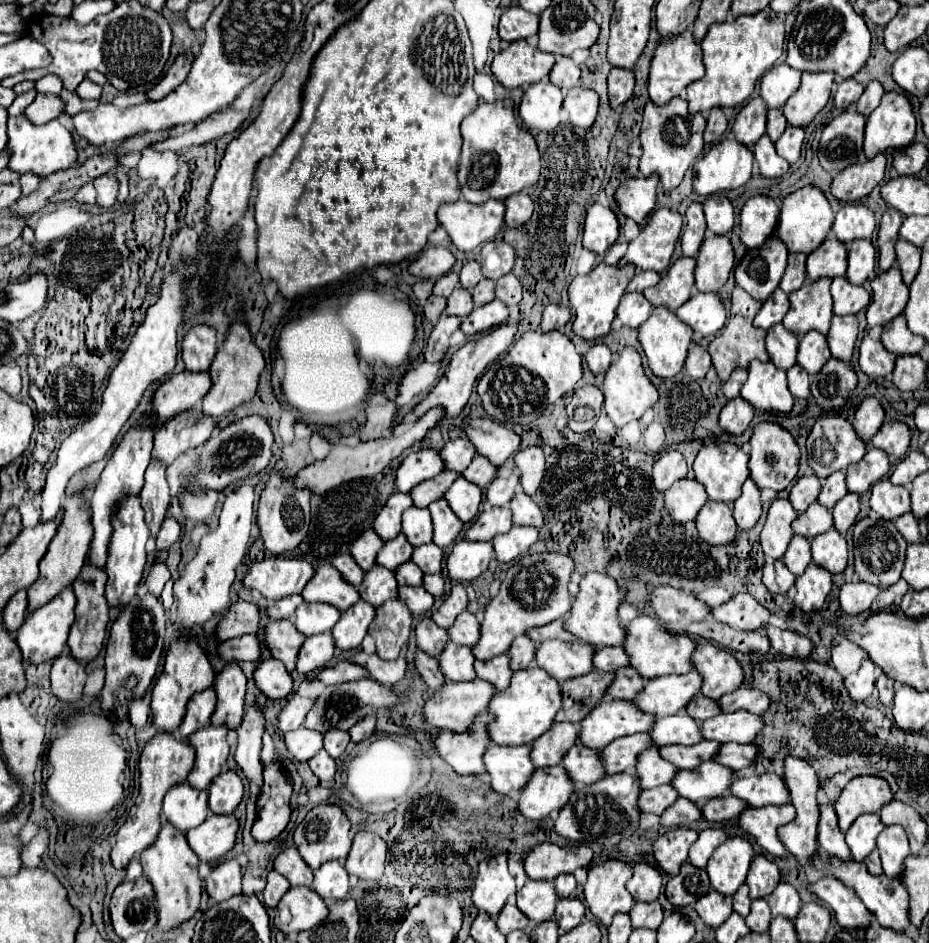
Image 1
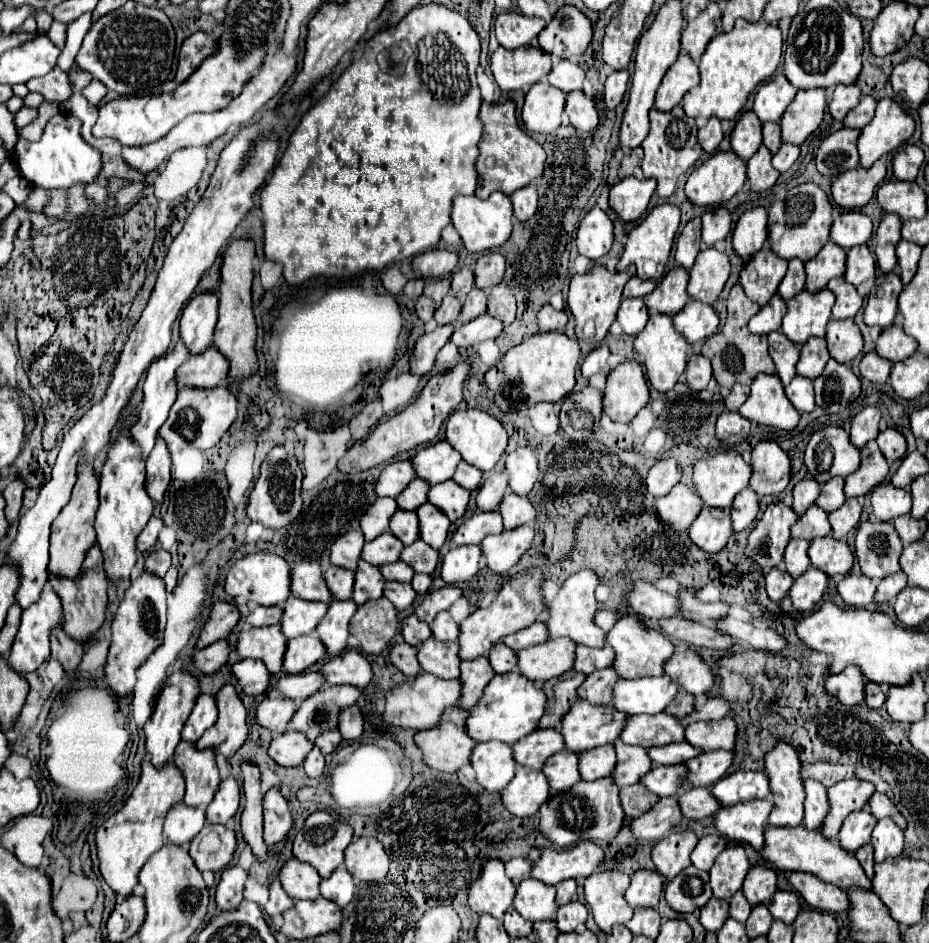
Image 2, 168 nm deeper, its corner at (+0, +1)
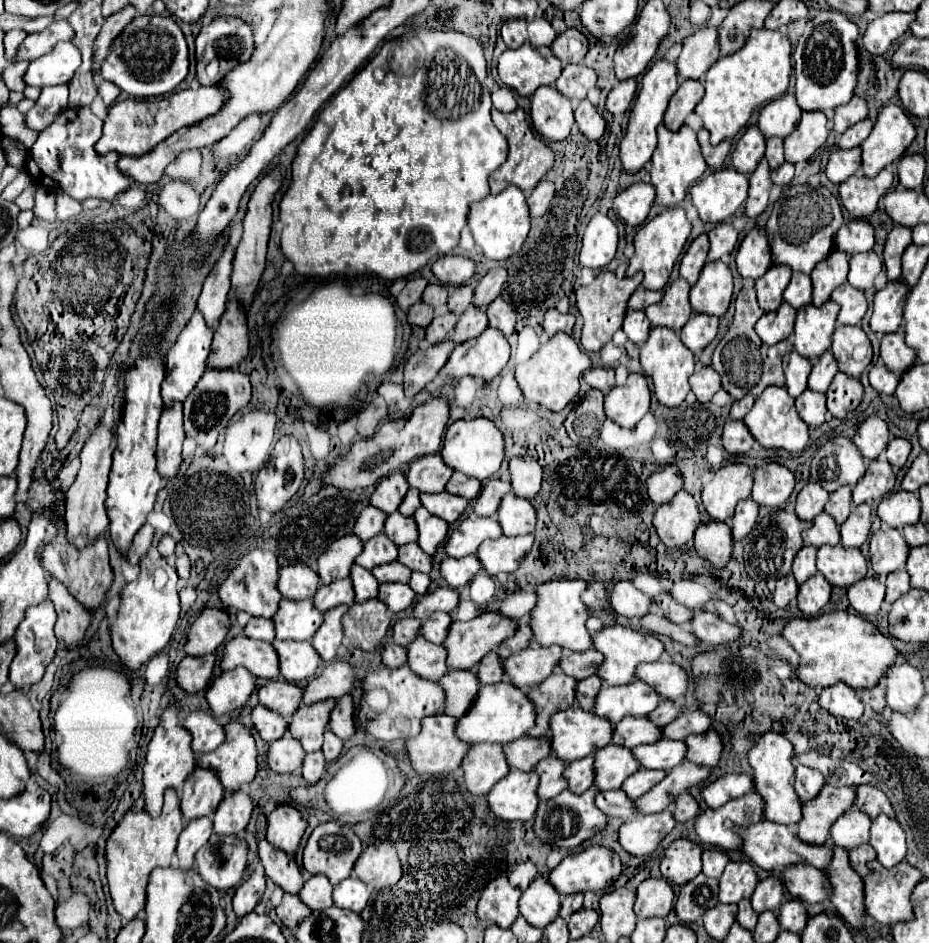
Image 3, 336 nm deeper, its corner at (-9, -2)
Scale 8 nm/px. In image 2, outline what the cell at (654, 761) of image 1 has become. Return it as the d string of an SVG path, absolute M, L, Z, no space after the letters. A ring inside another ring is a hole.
M620 738L614 742L614 746L616 746L616 756L618 756L614 778L620 788L640 782L640 778L644 778L644 774L648 774L648 770L652 770L652 760L648 758L646 748L628 746L628 744L620 742Z

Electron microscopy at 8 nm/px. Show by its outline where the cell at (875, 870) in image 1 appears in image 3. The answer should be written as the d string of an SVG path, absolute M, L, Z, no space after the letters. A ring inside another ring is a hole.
M869 843L865 845L859 845L855 849L849 851L849 865L853 865L853 871L861 877L869 875L869 869L867 869L867 863L875 861L875 851L871 849Z

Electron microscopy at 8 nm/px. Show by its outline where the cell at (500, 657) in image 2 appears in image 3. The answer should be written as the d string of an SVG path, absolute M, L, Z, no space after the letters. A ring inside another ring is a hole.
M487 653L479 661L477 679L481 681L481 685L489 685L489 683L503 681L503 665L501 665L501 659L497 657L497 653Z

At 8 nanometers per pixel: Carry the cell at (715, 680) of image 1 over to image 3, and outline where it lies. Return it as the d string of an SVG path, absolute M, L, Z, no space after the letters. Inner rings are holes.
M663 659L663 661L653 661L637 667L637 679L649 683L657 693L661 693L661 699L669 701L683 701L685 689L687 689L687 671L681 669L679 665Z

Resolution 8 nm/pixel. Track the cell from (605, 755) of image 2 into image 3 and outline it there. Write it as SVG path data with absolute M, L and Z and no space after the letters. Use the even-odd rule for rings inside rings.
M583 757L581 761L571 761L565 769L567 789L571 793L583 793L593 785L593 757Z

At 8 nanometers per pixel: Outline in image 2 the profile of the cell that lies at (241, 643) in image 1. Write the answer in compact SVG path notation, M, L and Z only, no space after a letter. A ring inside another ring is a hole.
M220 640L220 642L204 648L204 650L196 650L194 662L196 662L200 672L212 674L228 662L228 656L230 656L230 644L226 640Z

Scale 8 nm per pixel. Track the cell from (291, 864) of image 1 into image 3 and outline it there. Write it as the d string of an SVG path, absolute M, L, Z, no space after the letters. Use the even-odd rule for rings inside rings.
M313 875L313 877L303 885L299 897L301 897L301 901L303 901L309 909L313 909L313 911L317 911L317 909L329 909L329 907L333 907L331 891L333 891L333 887L331 887L331 883L329 883L327 877L323 877L323 875Z

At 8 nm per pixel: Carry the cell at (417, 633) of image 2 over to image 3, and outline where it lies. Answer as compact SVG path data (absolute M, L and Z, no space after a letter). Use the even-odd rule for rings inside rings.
M415 617L399 619L393 625L393 641L401 647L407 647L419 635L419 627L421 627L421 621L417 621Z

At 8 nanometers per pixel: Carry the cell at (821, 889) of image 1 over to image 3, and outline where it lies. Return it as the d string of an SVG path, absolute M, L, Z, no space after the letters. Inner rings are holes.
M789 865L783 869L783 883L793 897L807 903L819 903L831 893L827 875L813 865Z

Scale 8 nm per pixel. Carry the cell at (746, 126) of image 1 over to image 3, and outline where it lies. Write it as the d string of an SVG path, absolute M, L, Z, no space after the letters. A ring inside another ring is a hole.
M749 127L737 141L735 151L731 155L735 171L751 175L757 163L763 159L763 153L765 153L765 137L757 127Z

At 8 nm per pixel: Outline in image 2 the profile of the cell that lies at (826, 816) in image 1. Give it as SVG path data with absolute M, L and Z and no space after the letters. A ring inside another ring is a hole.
M804 780L806 788L806 802L804 802L804 826L808 830L820 832L820 826L824 826L824 818L828 816L828 790L820 786L816 780Z

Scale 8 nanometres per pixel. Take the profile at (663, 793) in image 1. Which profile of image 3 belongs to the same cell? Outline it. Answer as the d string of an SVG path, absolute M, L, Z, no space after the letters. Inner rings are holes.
M621 789L599 791L597 797L595 797L595 805L597 805L597 809L601 809L609 817L619 817L623 821L637 817L637 813L633 813L635 811L633 801L625 793L621 793Z

